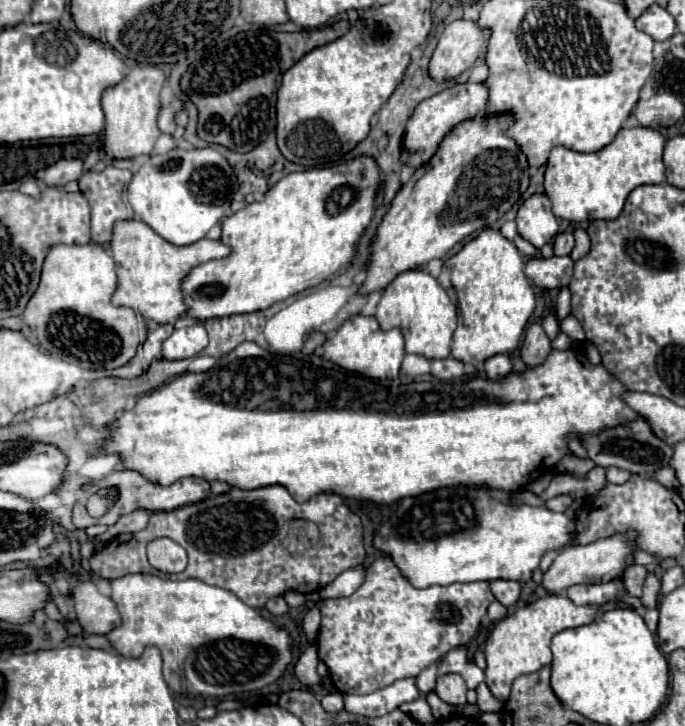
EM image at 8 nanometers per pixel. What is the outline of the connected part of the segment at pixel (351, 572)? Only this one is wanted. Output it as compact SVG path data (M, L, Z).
M357 565L355 569L347 569L335 581L331 581L331 585L323 587L319 591L319 595L321 595L321 599L347 597L347 595L355 593L355 589L359 589L359 585L363 583L363 577L365 577L365 567L363 565Z

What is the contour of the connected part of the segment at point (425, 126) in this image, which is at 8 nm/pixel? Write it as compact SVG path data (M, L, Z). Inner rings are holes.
M463 83L463 85L455 85L445 89L443 93L425 99L423 103L417 105L415 113L411 115L407 129L405 129L405 137L403 137L403 153L401 153L401 161L415 167L419 163L425 165L439 149L439 143L443 141L443 137L461 121L473 119L477 115L483 115L487 107L487 87L485 83Z

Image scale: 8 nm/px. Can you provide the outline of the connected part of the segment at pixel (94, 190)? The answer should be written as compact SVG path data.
M109 165L105 171L85 171L79 179L81 193L91 207L91 239L107 245L117 219L133 219L133 211L121 201L121 191L131 173Z

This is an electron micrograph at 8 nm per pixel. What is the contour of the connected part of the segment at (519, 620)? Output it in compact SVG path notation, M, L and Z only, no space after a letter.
M547 595L543 599L537 599L525 607L515 609L511 615L501 619L495 629L491 631L487 643L485 643L485 683L495 695L497 701L505 703L511 693L511 683L519 675L535 673L541 667L551 663L551 637L563 629L579 627L595 621L595 609L589 605L575 605L565 595Z

